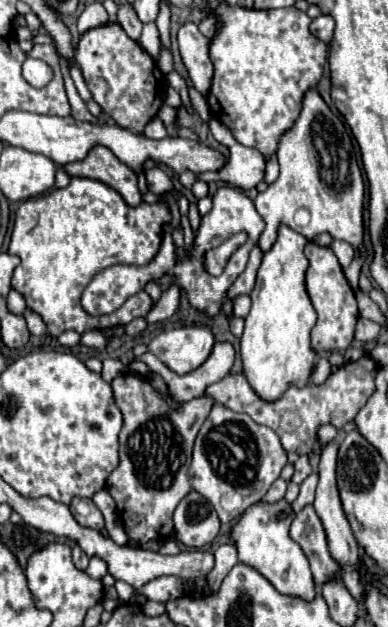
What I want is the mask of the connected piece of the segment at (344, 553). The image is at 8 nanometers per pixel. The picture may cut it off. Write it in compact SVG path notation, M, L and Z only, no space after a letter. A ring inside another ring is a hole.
M330 442L326 448L322 448L320 454L320 482L316 488L316 500L314 500L314 508L318 518L324 524L326 536L328 536L328 550L332 552L332 558L336 560L336 564L340 564L340 572L342 572L342 582L346 584L348 592L352 594L352 598L362 604L364 602L364 584L362 584L362 576L358 572L358 544L356 538L352 534L352 528L342 512L342 504L338 498L338 488L336 488L336 452L338 452L338 442Z

